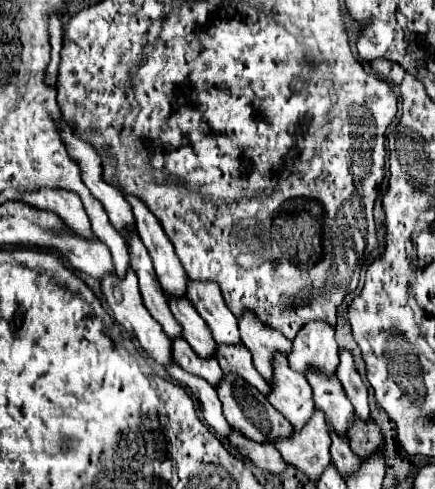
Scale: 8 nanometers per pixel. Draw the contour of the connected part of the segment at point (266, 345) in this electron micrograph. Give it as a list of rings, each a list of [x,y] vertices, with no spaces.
[[[246,312],[242,318],[238,318],[238,328],[244,346],[254,358],[256,370],[268,384],[272,384],[270,360],[274,358],[274,352],[282,352],[284,356],[288,356],[292,342],[286,340],[280,332],[266,328],[252,312]]]

